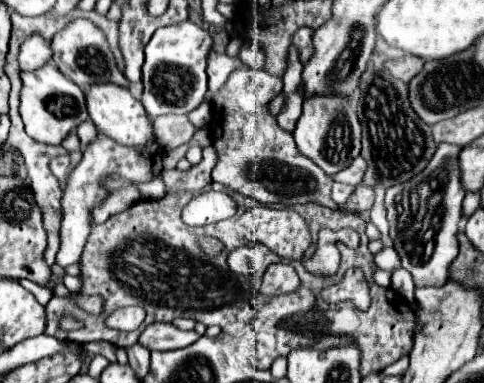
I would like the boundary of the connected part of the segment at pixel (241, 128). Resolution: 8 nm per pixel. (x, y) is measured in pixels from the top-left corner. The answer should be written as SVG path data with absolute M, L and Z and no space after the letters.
M240 68L230 74L226 84L214 94L214 116L210 122L210 132L214 138L212 146L216 148L218 162L212 170L212 180L244 196L252 196L262 204L280 202L282 206L294 206L312 202L336 208L334 200L330 198L334 180L298 152L292 134L284 132L276 124L276 118L268 114L266 94L248 92L236 96L236 86L282 86L282 78L264 70Z

